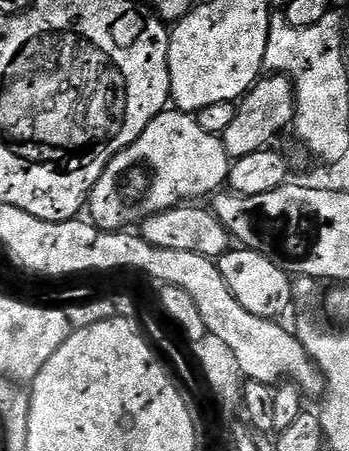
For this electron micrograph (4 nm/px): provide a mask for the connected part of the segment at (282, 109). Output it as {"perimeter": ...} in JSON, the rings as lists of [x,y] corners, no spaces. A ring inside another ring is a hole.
{"perimeter":[[[271,74],[260,79],[255,87],[238,101],[233,122],[229,122],[229,126],[222,129],[221,139],[232,161],[240,160],[268,147],[274,136],[279,136],[286,128],[288,131],[292,127],[294,119],[295,88],[287,77]]]}

